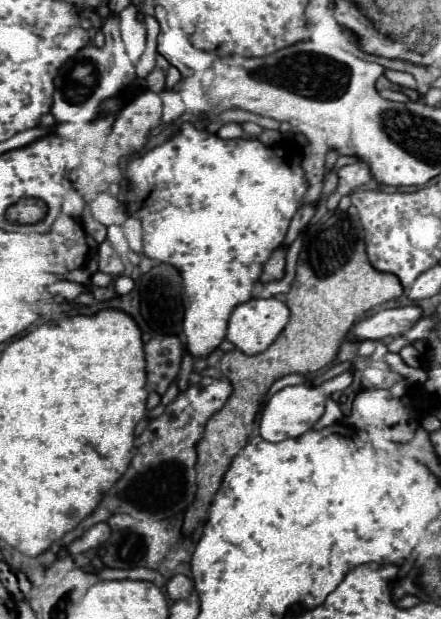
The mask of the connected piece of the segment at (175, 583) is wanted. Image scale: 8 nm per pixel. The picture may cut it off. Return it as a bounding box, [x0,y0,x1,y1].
[167,575,193,601]

